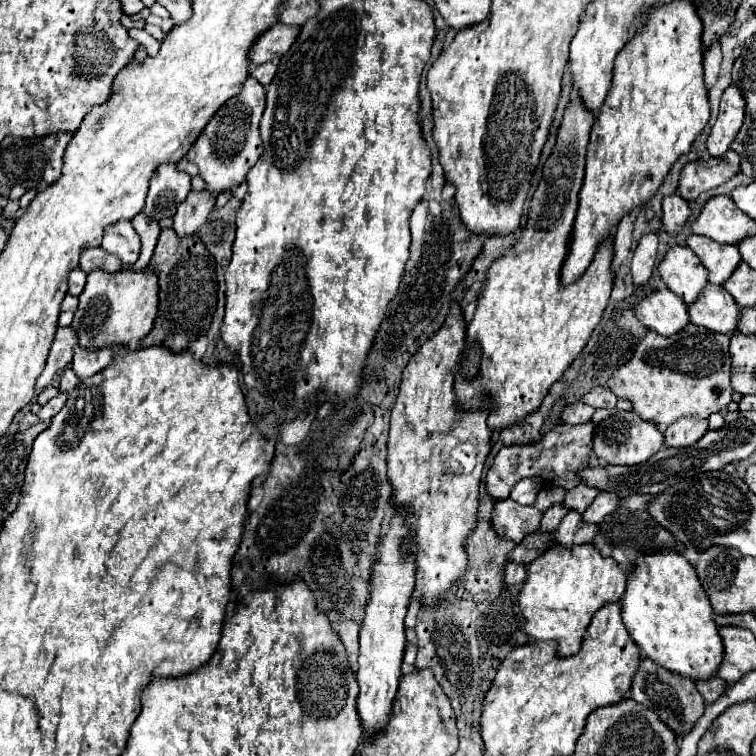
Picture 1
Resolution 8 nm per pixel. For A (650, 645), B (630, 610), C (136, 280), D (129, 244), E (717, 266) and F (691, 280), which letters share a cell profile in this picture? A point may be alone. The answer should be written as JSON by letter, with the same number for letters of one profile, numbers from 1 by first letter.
{"A":1,"B":1,"C":2,"D":3,"E":4,"F":5}

